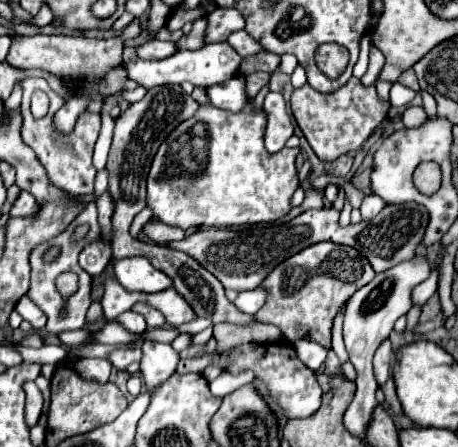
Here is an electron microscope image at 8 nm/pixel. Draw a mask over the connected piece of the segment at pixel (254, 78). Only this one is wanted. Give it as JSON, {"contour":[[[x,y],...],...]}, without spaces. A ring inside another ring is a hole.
{"contour":[[[252,73],[246,77],[246,91],[250,97],[254,97],[264,85],[270,83],[270,73]]]}

